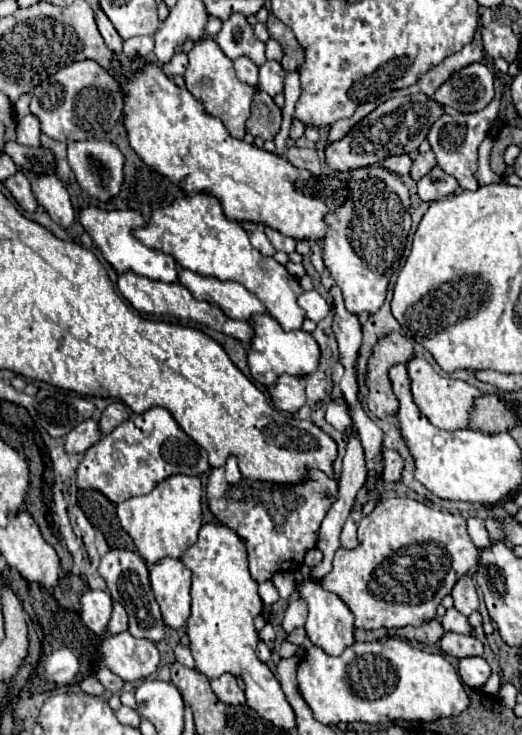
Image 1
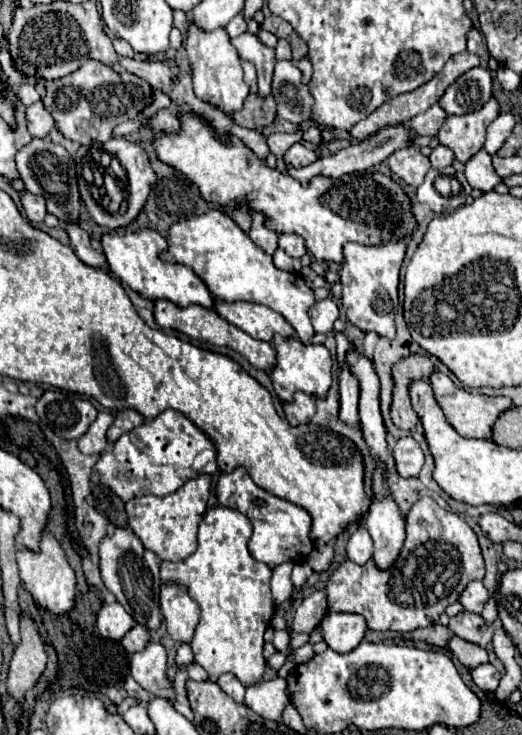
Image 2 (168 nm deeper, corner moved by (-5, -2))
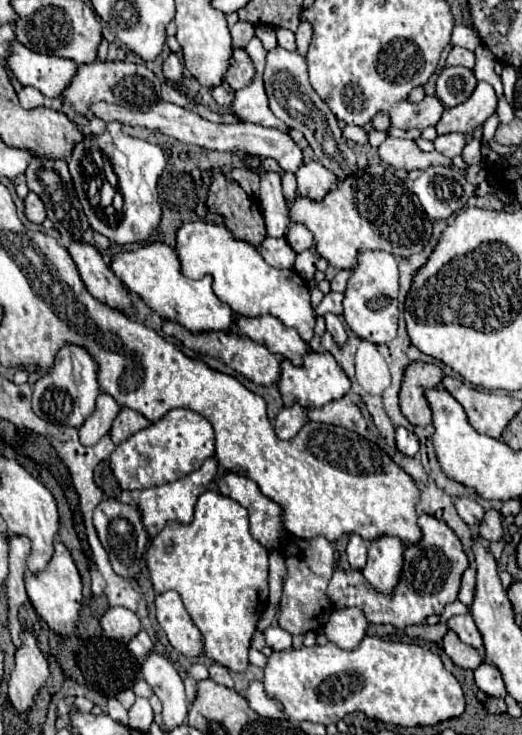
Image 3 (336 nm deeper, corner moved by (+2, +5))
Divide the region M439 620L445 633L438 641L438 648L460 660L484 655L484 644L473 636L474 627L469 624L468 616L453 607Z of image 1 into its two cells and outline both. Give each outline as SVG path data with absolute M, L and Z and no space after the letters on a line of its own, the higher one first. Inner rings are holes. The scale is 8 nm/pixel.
M455 607L447 609L447 612L439 620L445 632L473 635L474 627L469 624L468 616L460 613Z
M445 632L437 647L446 654L455 655L460 660L465 657L484 655L484 644L473 635Z

